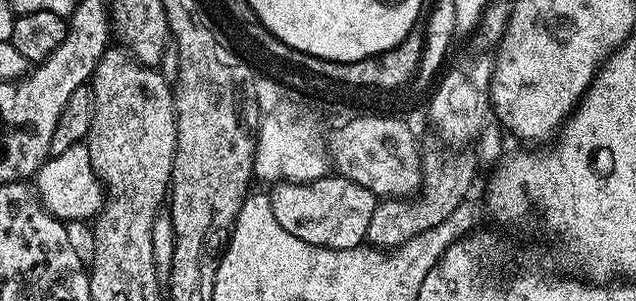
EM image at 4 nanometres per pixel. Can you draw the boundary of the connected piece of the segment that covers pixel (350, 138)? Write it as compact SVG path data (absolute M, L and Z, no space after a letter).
M373 114L367 120L357 120L356 124L351 124L342 134L335 135L335 139L328 142L326 147L331 167L339 175L358 186L366 186L366 190L370 190L378 198L403 201L405 198L415 197L421 191L422 149L416 145L416 136L412 133L411 126L392 115L396 114Z

